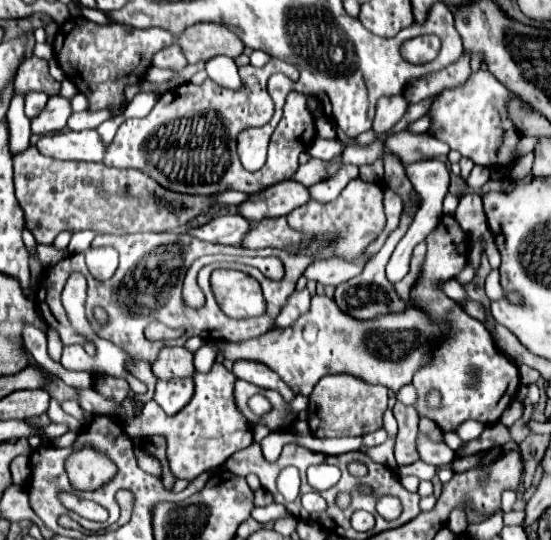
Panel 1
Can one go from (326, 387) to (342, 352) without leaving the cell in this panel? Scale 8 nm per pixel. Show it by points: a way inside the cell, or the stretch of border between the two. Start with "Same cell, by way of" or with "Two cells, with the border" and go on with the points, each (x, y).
Two cells, with the border (309, 396), (314, 390), (316, 383), (322, 377), (335, 374), (351, 375), (365, 381), (367, 384), (383, 385), (390, 390)

